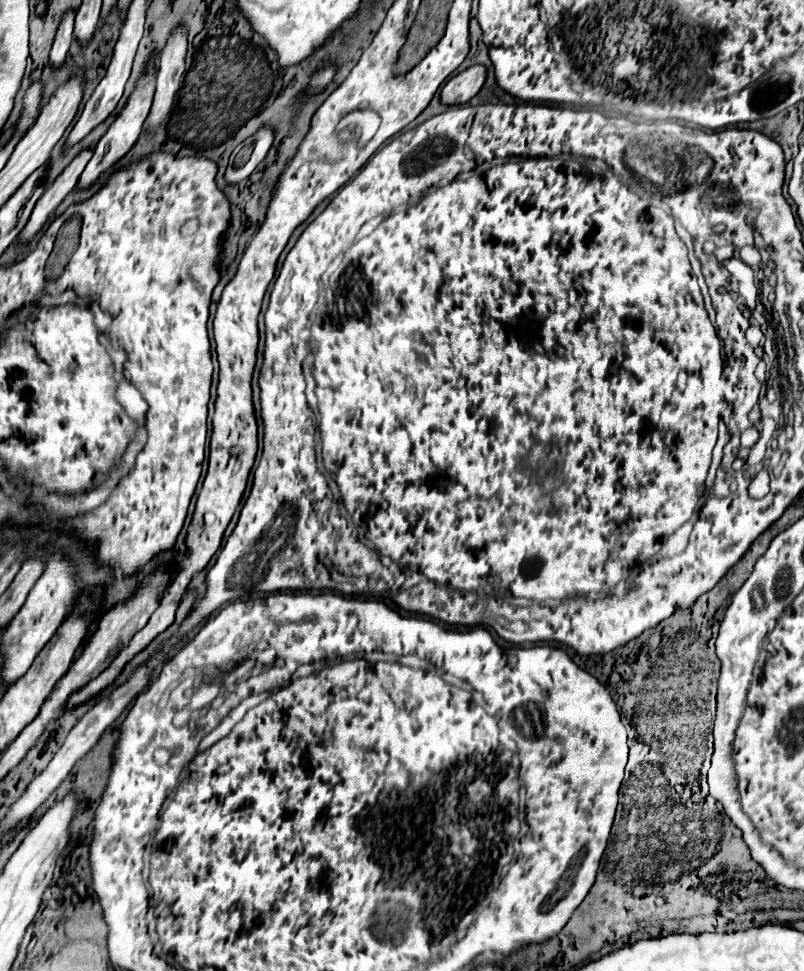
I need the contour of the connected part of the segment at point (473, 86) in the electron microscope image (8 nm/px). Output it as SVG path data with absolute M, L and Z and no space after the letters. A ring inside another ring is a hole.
M472 65L470 69L454 75L442 89L442 103L444 105L464 105L468 103L484 85L486 81L486 67L484 65Z

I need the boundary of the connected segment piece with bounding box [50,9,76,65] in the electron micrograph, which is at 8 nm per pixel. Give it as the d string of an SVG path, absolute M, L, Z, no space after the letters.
M68 9L62 19L60 19L60 25L58 25L58 31L56 31L56 37L54 37L54 43L52 43L52 51L50 51L50 61L52 65L60 65L70 49L70 41L72 41L72 29L74 29L74 17L76 17L76 11L74 9Z

